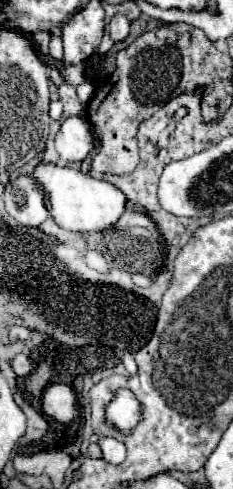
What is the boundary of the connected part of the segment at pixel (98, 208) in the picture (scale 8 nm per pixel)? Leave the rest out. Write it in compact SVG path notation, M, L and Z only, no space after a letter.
M38 164L38 168L34 170L34 178L42 182L50 216L56 220L58 226L66 230L102 232L114 226L124 214L126 194L106 180L92 178L90 174L82 174L76 168L60 168L56 164Z

